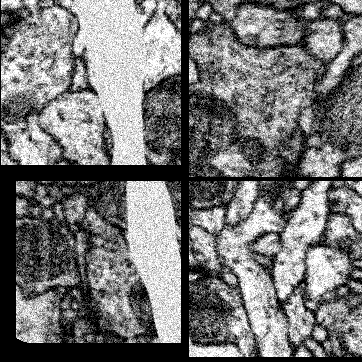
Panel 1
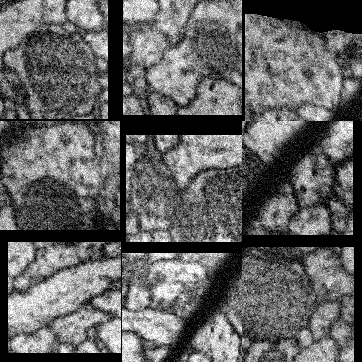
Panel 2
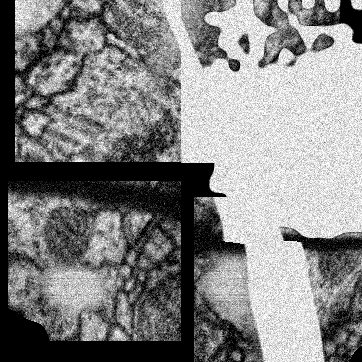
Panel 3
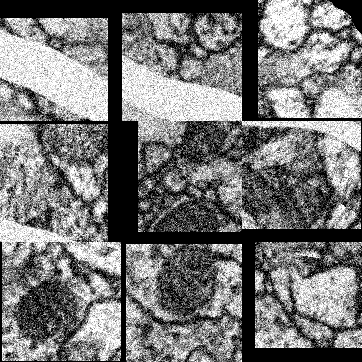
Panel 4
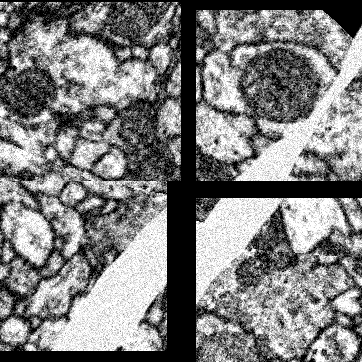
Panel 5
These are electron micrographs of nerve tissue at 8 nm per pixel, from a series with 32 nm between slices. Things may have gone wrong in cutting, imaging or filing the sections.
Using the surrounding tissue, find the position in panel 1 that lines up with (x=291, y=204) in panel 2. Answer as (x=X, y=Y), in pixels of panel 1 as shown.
(x=299, y=53)

